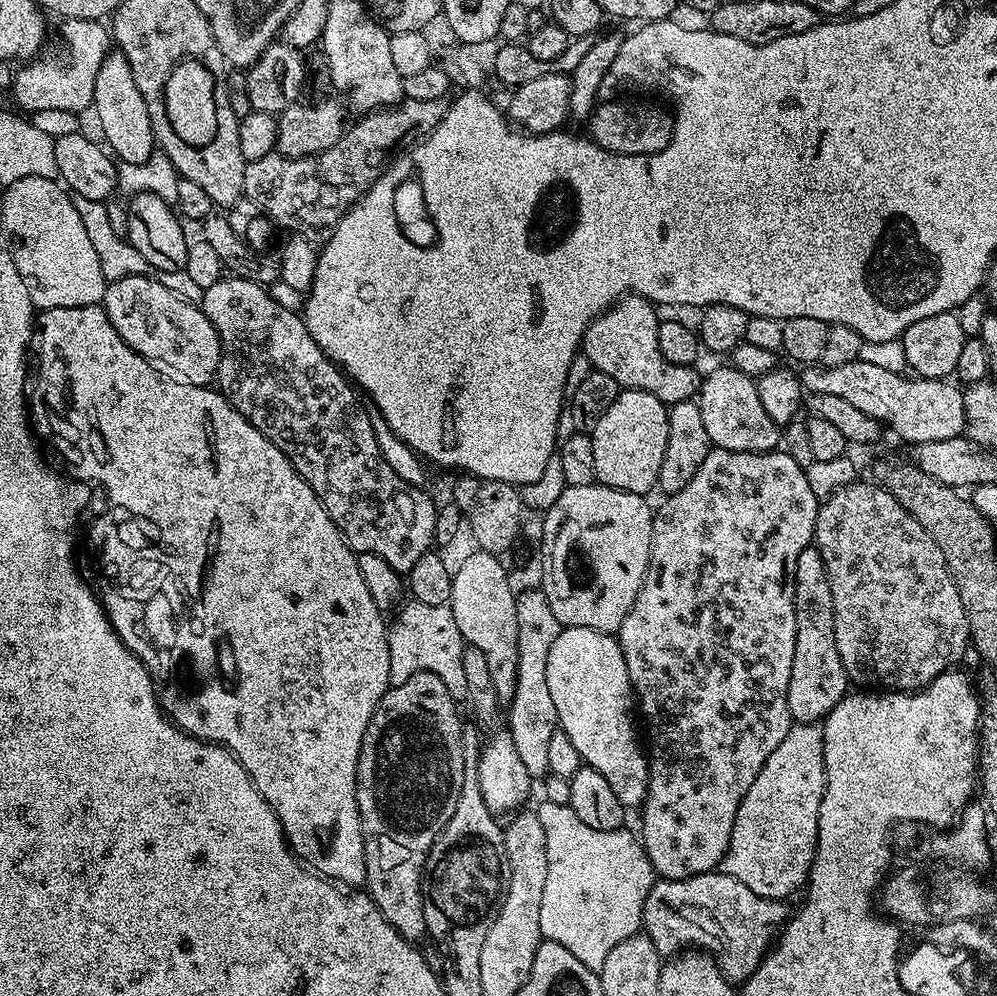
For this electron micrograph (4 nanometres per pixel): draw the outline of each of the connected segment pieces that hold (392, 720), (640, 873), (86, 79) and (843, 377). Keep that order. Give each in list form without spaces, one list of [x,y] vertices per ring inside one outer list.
[[[418,672],[401,685],[391,685],[366,726],[356,767],[356,801],[368,875],[366,888],[374,894],[377,906],[386,909],[394,930],[413,942],[425,939],[424,914],[419,903],[410,905],[408,912],[404,912],[403,900],[412,896],[408,888],[421,887],[428,851],[440,837],[446,822],[450,822],[464,781],[464,734],[456,708],[457,701],[453,700],[438,674]]]
[[[541,799],[539,803],[540,805],[535,805],[534,811],[542,822],[542,830],[546,830],[546,886],[542,890],[540,935],[545,940],[558,942],[558,946],[566,946],[566,950],[570,950],[570,954],[574,954],[574,958],[578,958],[578,962],[582,962],[582,966],[586,966],[594,973],[599,973],[602,962],[606,962],[610,950],[614,950],[614,946],[618,946],[618,942],[626,942],[626,938],[637,935],[641,931],[644,923],[646,898],[658,877],[653,872],[650,858],[635,831],[628,832],[629,829],[627,827],[622,827],[618,830],[594,830],[591,826],[586,826],[586,822],[582,822],[582,818],[578,818],[578,814],[574,814],[574,810],[568,805],[558,805],[556,802],[550,802],[545,799]]]
[[[65,19],[61,24],[62,58],[56,54],[37,55],[23,63],[14,78],[12,94],[17,104],[15,107],[23,113],[70,110],[80,114],[92,105],[98,70],[112,46],[111,33],[101,21],[96,20]]]
[[[855,360],[854,362],[846,362],[846,366],[830,366],[825,368],[823,366],[808,366],[799,373],[801,384],[804,385],[805,393],[811,394],[817,392],[818,394],[835,394],[837,398],[843,398],[844,401],[850,402],[850,406],[858,406],[858,410],[862,410],[862,414],[866,414],[870,418],[879,420],[881,425],[893,428],[902,439],[908,443],[908,446],[915,446],[922,442],[942,442],[942,438],[954,438],[955,436],[961,435],[964,431],[964,393],[955,383],[949,382],[947,379],[943,380],[925,380],[923,378],[911,378],[907,380],[907,375],[899,372],[891,372],[886,370],[883,366],[874,366],[874,362],[862,362],[861,360]]]

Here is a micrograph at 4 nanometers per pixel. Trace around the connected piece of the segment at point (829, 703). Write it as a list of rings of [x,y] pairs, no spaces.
[[[815,546],[802,550],[794,566],[794,618],[794,666],[790,666],[786,702],[795,723],[815,724],[823,721],[830,710],[838,706],[850,688],[834,642],[834,598],[830,594],[830,578],[826,574],[826,562],[822,562],[822,554],[818,554]]]

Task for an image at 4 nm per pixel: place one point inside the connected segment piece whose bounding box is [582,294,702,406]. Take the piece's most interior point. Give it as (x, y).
(623, 342)

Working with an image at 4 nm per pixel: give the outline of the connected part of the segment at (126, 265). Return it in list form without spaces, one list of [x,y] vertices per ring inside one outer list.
[[[73,195],[72,202],[74,209],[78,210],[78,215],[82,218],[87,237],[90,238],[91,245],[94,246],[95,253],[98,254],[99,265],[102,266],[102,274],[108,282],[121,280],[127,276],[148,276],[154,282],[162,282],[162,286],[170,286],[170,290],[174,290],[182,298],[186,298],[194,305],[199,305],[203,301],[204,289],[191,280],[188,272],[158,270],[154,266],[150,266],[150,262],[146,262],[146,258],[142,258],[142,254],[138,254],[138,250],[134,250],[132,243],[122,235],[121,229],[119,232],[112,225],[112,216],[108,213],[107,208],[109,205],[105,201],[91,200],[90,198]]]

